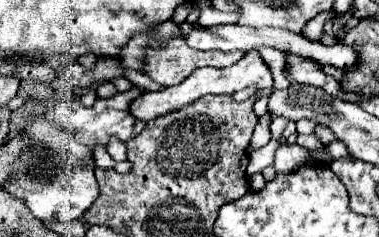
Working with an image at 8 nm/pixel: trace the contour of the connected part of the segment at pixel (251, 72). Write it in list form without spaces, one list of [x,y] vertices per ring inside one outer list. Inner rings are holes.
[[[251,50],[247,52],[237,64],[233,66],[227,66],[227,68],[197,68],[195,72],[191,72],[191,76],[187,76],[181,84],[175,84],[175,86],[167,86],[159,92],[145,92],[143,96],[135,98],[133,104],[131,104],[131,114],[139,120],[153,120],[157,116],[163,116],[171,110],[179,110],[191,102],[195,102],[197,98],[205,96],[205,94],[233,94],[233,92],[239,92],[243,88],[249,88],[249,86],[255,86],[257,90],[271,90],[273,88],[273,76],[271,76],[271,70],[269,66],[263,62],[263,58],[259,56],[257,50]]]

